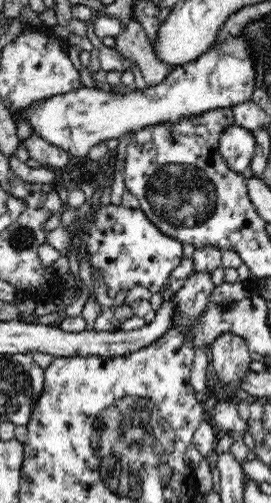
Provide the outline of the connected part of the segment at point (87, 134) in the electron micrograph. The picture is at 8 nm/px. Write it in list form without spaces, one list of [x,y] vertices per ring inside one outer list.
[[[237,35],[211,47],[194,61],[176,66],[155,86],[143,90],[134,88],[126,94],[103,90],[103,87],[77,88],[65,94],[51,96],[29,106],[19,114],[33,127],[33,134],[45,139],[73,156],[87,156],[89,150],[101,142],[113,140],[125,134],[135,133],[147,126],[161,122],[175,124],[187,116],[199,116],[217,108],[231,108],[241,102],[249,102],[255,90],[255,57],[245,35]]]

